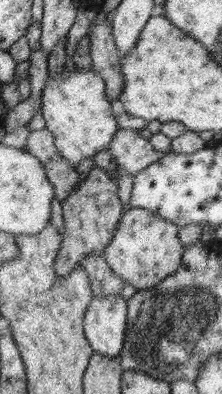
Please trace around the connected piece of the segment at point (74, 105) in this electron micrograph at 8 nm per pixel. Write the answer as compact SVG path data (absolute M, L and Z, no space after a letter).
M65 67L62 73L57 73L54 77L48 74L45 86L41 91L41 106L39 115L54 136L55 147L68 163L76 167L84 158L92 158L101 152L108 150L109 143L117 130L117 120L111 113L111 101L106 96L104 80L95 71L85 69L67 70Z

